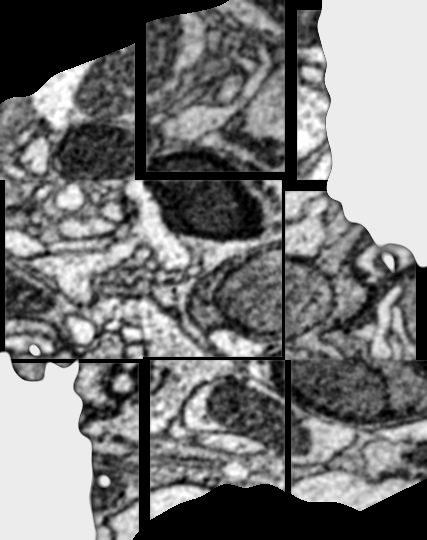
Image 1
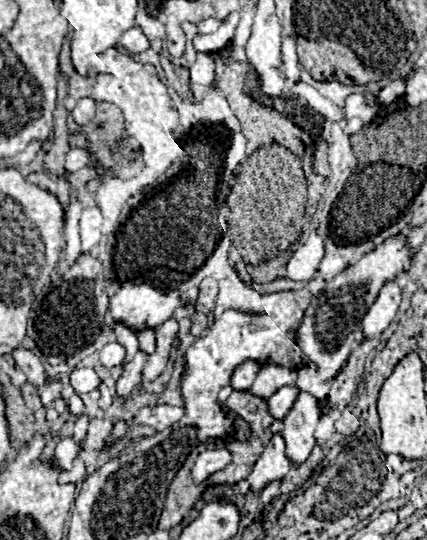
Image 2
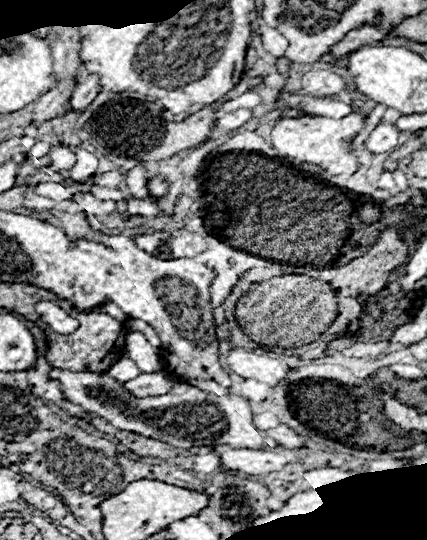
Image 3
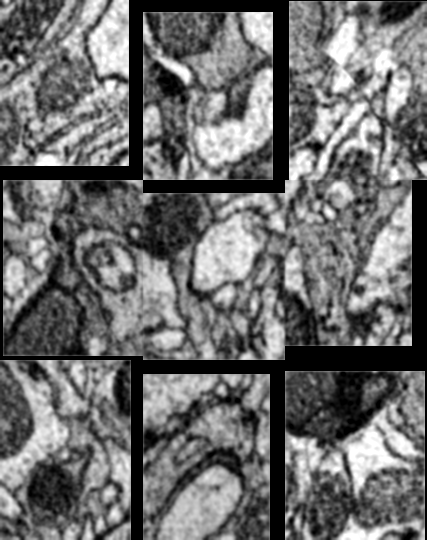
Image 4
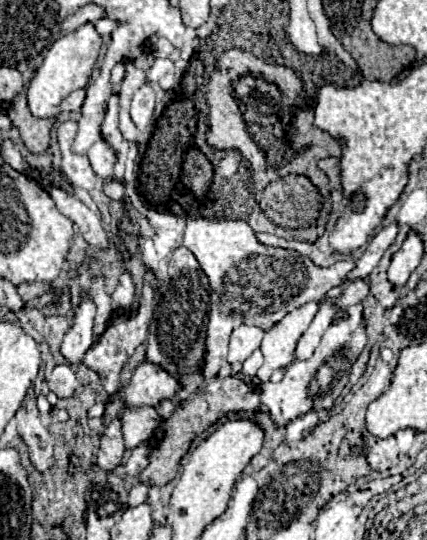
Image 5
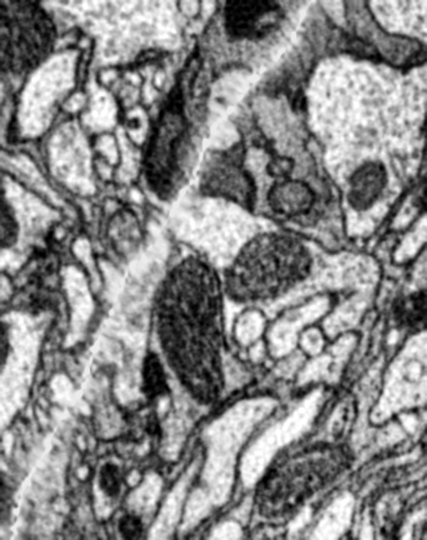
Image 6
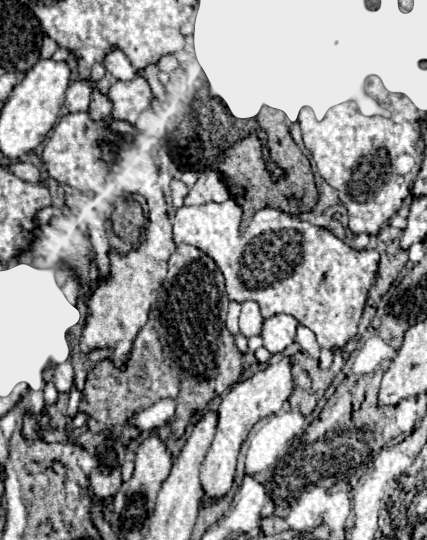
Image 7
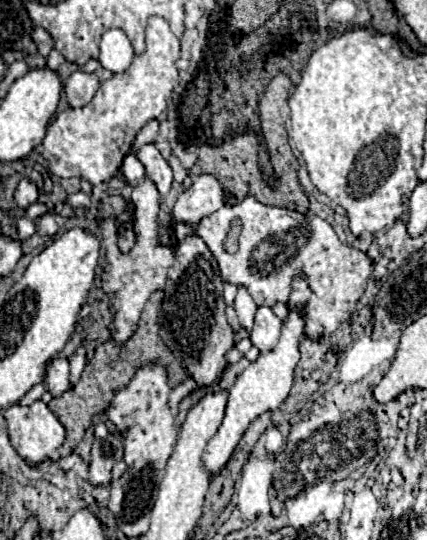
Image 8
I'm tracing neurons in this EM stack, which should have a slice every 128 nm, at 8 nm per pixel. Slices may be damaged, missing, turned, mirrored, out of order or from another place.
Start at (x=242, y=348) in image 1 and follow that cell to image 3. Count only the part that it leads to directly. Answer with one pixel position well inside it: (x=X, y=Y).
(x=268, y=370)

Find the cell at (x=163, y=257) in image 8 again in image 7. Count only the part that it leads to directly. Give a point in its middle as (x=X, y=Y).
(x=119, y=309)

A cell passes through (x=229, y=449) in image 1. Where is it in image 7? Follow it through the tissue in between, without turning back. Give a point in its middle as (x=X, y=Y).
(x=425, y=209)

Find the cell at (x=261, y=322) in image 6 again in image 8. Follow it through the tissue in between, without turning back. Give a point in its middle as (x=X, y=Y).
(x=245, y=307)

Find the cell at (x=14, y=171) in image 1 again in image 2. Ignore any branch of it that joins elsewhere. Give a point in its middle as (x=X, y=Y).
(x=54, y=391)

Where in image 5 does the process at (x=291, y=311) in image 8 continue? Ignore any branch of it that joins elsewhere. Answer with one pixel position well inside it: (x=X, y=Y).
(x=203, y=493)

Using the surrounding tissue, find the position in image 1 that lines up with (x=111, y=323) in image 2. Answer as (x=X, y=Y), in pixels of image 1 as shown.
(x=130, y=188)

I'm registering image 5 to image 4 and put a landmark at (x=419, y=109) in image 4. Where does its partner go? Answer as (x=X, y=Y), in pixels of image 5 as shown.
(x=421, y=296)

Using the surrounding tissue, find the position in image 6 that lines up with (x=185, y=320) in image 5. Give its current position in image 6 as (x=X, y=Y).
(x=188, y=315)

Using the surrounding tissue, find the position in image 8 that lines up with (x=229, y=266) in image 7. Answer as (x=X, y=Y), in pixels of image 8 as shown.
(x=226, y=271)

